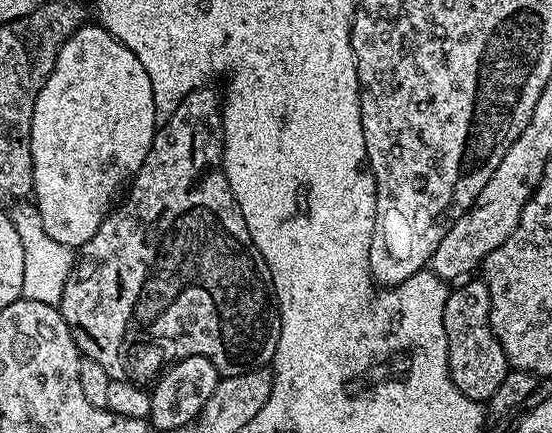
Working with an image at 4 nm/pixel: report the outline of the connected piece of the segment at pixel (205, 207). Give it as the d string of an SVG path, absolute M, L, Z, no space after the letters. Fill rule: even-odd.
M211 86L193 88L180 104L174 105L172 112L175 113L164 124L162 121L161 127L156 131L149 154L126 193L127 201L125 201L125 196L118 207L108 212L97 234L93 234L93 238L89 238L89 242L85 242L83 247L78 249L75 266L71 269L69 278L63 287L57 307L59 313L65 318L80 353L86 359L101 362L101 366L105 366L105 374L109 374L112 380L128 380L143 386L154 381L176 360L184 360L190 356L209 358L213 366L217 366L220 377L255 372L258 368L267 368L275 359L275 351L281 334L281 318L279 317L279 305L275 303L275 287L271 285L269 266L265 266L265 258L261 258L261 250L257 250L245 226L241 206L237 206L237 198L229 186L229 178L223 169L221 96L213 89L214 87Z

